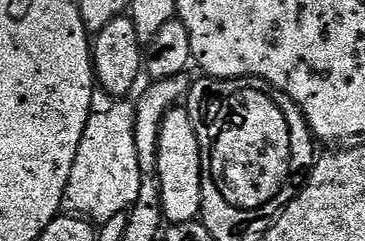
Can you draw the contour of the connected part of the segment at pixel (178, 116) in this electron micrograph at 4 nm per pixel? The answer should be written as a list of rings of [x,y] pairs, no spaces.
[[[187,107],[170,110],[170,114],[166,114],[162,122],[162,130],[158,134],[156,173],[160,183],[160,201],[165,221],[174,225],[197,219],[202,206],[202,166],[198,134],[194,134],[194,122],[190,122]]]

